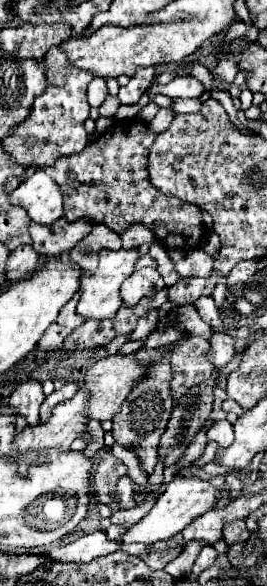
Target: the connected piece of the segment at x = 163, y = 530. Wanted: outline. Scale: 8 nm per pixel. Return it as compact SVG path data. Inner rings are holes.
M175 477L169 485L167 491L159 497L159 501L155 503L155 507L131 529L127 529L119 541L125 543L157 543L157 541L165 541L171 539L173 535L177 535L181 529L185 529L197 515L203 515L205 511L215 507L215 487L209 481L199 481L199 479L183 479L183 477Z

